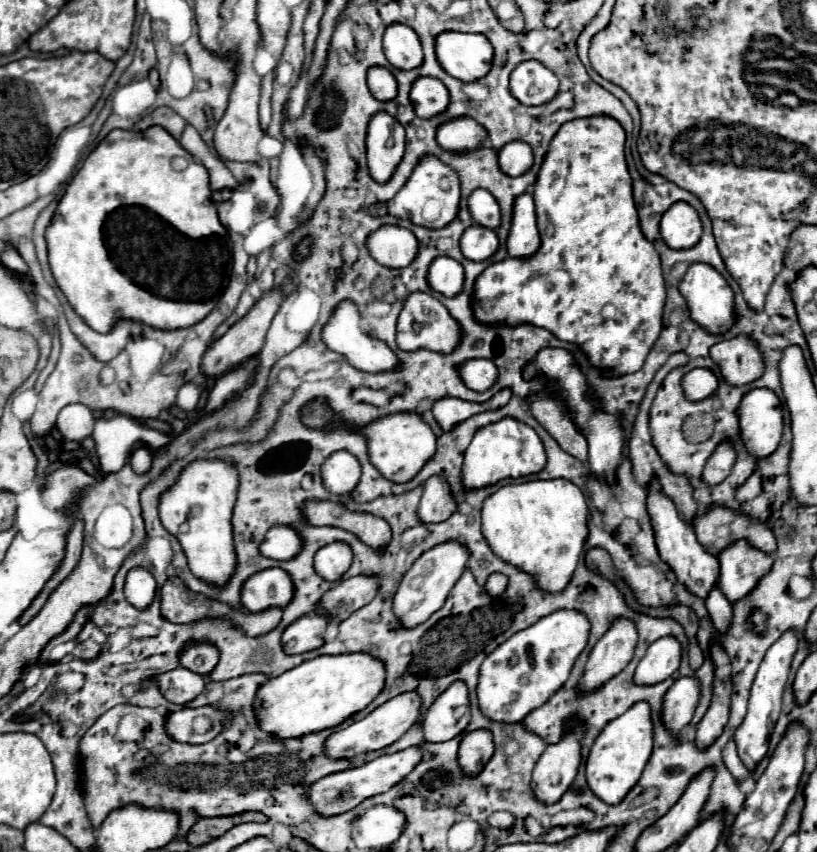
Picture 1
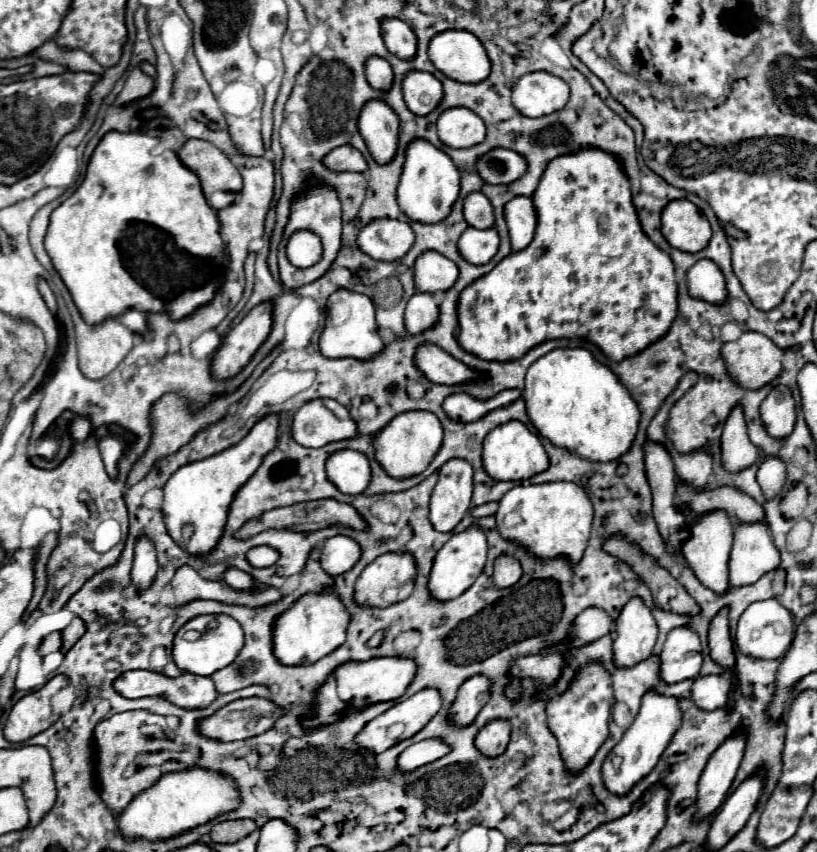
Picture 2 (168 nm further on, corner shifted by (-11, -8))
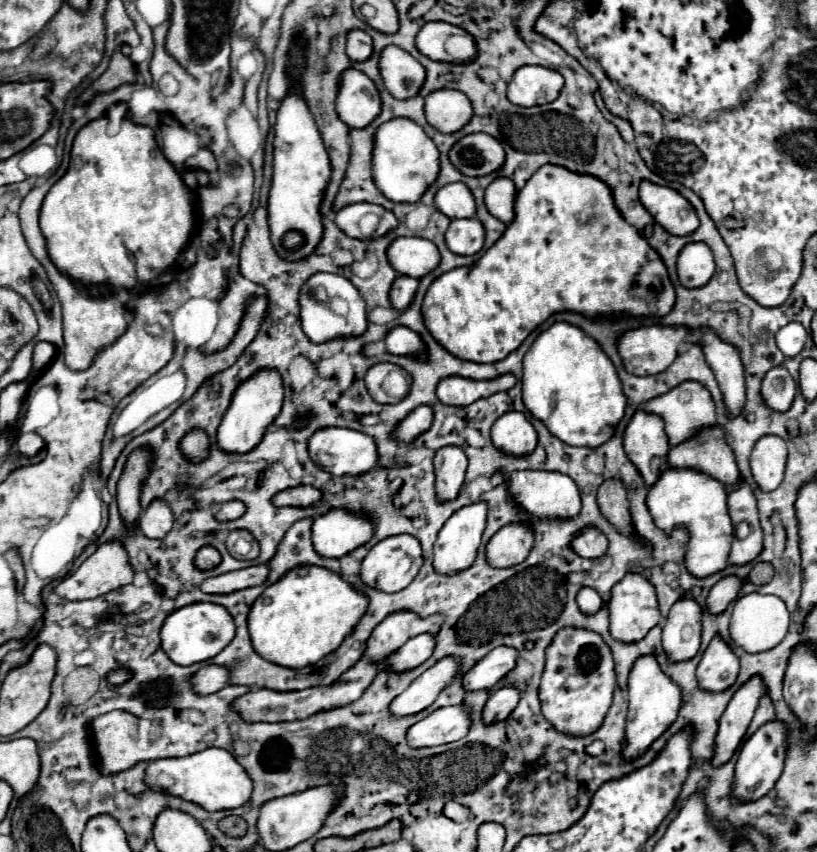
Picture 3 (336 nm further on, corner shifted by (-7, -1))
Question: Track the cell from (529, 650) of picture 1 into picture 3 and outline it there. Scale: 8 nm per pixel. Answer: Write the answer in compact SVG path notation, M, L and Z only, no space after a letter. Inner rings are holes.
M583 586L583 588L577 592L577 604L579 604L579 610L581 610L581 612L593 614L593 612L597 612L597 610L601 608L603 602L601 602L599 594L597 594L593 588Z

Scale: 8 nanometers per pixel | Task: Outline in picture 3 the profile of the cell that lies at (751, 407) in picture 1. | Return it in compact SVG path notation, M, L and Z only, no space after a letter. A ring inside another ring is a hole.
M775 366L765 374L761 394L765 404L775 412L785 412L791 406L795 392L797 384L785 366Z

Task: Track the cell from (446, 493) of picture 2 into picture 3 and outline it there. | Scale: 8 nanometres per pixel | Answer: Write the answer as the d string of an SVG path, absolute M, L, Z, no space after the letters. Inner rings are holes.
M445 446L435 452L435 490L439 500L457 498L463 488L467 470L467 456L459 446Z

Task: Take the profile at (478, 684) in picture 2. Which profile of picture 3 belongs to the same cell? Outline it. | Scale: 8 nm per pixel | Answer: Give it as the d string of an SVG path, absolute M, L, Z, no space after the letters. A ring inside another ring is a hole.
M509 646L495 648L489 652L479 664L473 666L471 672L465 674L463 686L465 690L489 690L497 680L501 680L509 670L515 668L517 650Z

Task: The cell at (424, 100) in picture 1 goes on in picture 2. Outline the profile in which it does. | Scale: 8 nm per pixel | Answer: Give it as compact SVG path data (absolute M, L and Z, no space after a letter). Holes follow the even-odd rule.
M409 73L403 81L403 97L415 115L429 115L441 103L441 81L429 73Z

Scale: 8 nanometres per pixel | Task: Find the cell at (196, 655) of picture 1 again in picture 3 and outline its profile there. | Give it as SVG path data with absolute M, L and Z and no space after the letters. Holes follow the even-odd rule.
M189 604L167 616L161 628L161 648L165 654L181 666L189 666L195 662L211 660L219 654L235 636L235 624L229 612L219 604Z

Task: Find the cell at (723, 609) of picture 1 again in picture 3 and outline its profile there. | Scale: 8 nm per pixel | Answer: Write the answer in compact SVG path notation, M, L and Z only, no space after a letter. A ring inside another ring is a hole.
M667 468L655 484L649 488L645 504L653 518L653 524L671 532L675 526L685 526L689 530L687 544L687 572L705 578L719 570L723 570L729 562L729 548L733 542L733 524L727 512L727 490L719 480L705 472L697 472L693 468Z

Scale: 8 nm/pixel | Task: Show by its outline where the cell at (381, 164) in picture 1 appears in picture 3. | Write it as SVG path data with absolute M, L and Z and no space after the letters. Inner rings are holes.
M347 68L341 72L335 110L351 128L365 128L381 112L381 98L375 84L359 70Z

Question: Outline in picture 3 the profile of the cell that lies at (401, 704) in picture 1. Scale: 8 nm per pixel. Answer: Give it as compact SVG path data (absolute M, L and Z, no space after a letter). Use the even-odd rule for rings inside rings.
M457 656L441 658L419 678L415 678L411 686L391 702L391 712L397 716L405 716L405 714L417 714L425 710L429 704L435 702L439 692L453 682L459 668L461 664Z

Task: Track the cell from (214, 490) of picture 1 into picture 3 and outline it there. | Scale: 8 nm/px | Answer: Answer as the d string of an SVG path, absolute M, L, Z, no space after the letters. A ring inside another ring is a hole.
M273 368L257 370L233 392L233 400L229 402L229 408L217 430L219 448L225 452L239 452L239 454L253 450L261 442L267 426L273 424L273 420L277 418L281 406L283 406L283 382L279 372Z

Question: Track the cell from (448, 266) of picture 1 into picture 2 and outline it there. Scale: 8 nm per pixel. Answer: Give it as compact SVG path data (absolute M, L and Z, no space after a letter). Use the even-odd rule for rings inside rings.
M427 251L415 261L415 283L421 293L445 293L457 281L457 265L437 251Z

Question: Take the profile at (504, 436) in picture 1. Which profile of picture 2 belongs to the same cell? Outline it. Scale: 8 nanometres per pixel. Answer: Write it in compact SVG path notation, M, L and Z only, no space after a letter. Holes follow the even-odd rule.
M509 421L495 427L483 441L483 471L495 481L525 481L549 467L543 443L521 421Z

